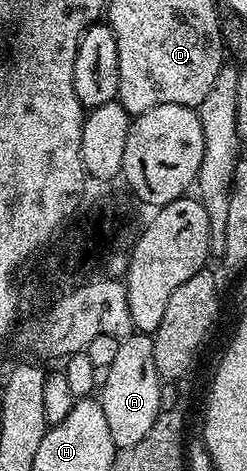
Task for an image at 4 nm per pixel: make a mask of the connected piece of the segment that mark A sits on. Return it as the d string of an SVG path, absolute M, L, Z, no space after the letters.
M132 333L131 337L122 339L117 348L117 356L113 364L101 378L101 405L105 412L105 424L109 424L109 436L113 444L124 450L141 440L153 428L159 408L159 387L161 379L157 372L157 364L153 360L154 337L150 334Z

